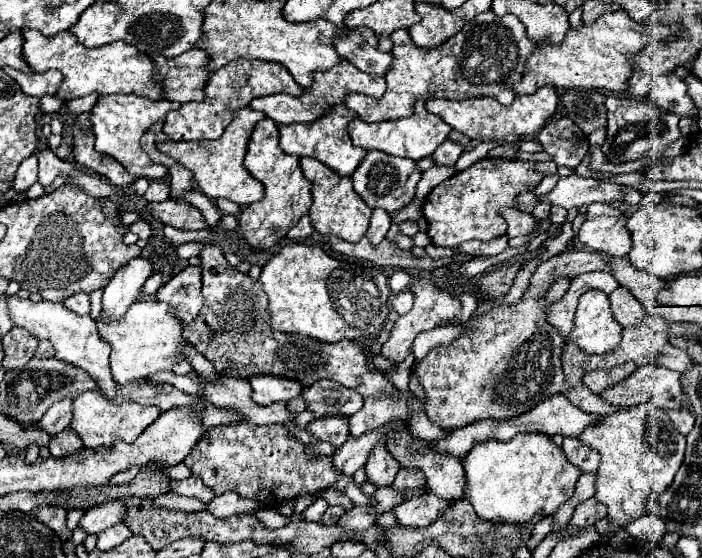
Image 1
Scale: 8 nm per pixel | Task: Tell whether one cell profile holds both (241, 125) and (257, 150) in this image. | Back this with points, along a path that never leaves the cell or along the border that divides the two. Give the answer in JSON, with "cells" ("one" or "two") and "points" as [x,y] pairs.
{"cells":"two","points":[[244,207],[264,197],[262,183],[246,170],[243,161],[246,157],[248,140],[252,135],[254,126],[260,120],[267,117]]}

